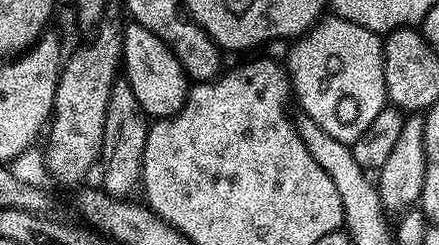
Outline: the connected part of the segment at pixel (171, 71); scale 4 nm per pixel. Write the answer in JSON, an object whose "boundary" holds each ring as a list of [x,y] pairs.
{"boundary":[[[133,20],[124,28],[122,74],[130,84],[134,96],[138,96],[138,104],[142,104],[149,119],[174,117],[188,99],[190,79],[174,52],[149,28],[142,27]]]}

